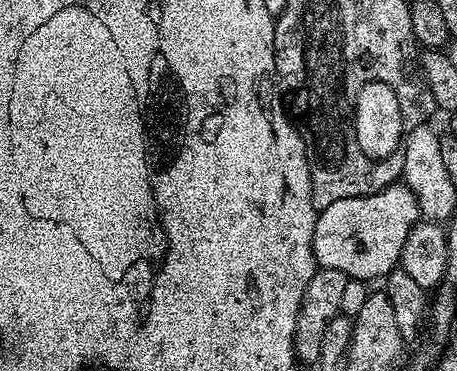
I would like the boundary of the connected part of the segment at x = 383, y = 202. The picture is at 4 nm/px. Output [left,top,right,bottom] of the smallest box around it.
[312,185,421,281]

